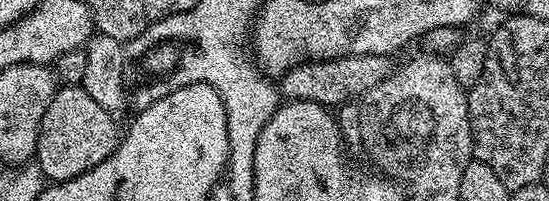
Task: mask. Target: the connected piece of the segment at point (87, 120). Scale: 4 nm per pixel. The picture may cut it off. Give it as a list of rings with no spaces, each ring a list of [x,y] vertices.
[[[81,86],[58,88],[44,112],[34,153],[42,176],[53,183],[66,181],[93,170],[103,159],[109,158],[119,140],[119,129],[117,133],[113,121],[112,114],[105,112]]]

